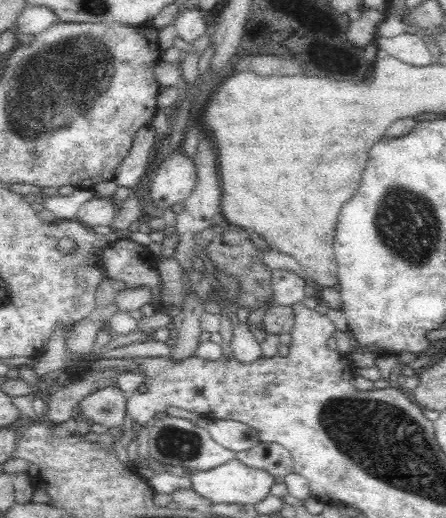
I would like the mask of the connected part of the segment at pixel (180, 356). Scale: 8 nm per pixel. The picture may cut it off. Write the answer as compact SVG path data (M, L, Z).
M188 295L183 301L182 311L172 318L177 330L177 340L170 346L172 360L180 361L194 356L200 343L200 318L205 312L203 303L196 295Z

